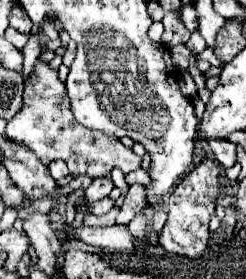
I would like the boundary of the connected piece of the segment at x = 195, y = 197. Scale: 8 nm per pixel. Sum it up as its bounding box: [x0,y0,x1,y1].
[159,158,221,258]

